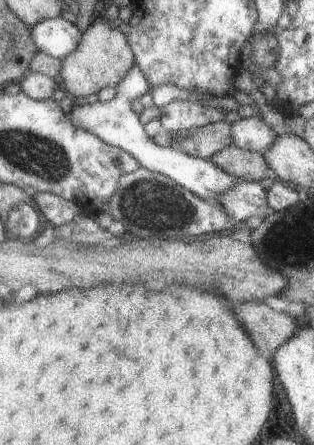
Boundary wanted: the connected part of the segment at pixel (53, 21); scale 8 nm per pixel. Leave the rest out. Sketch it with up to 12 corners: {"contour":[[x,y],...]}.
{"contour":[[61,16],[31,28],[35,50],[59,60],[82,37],[77,25]]}

